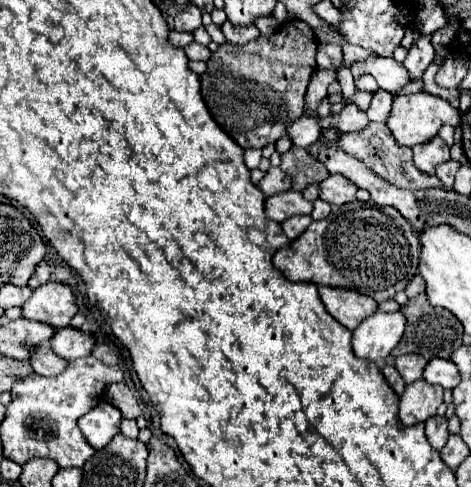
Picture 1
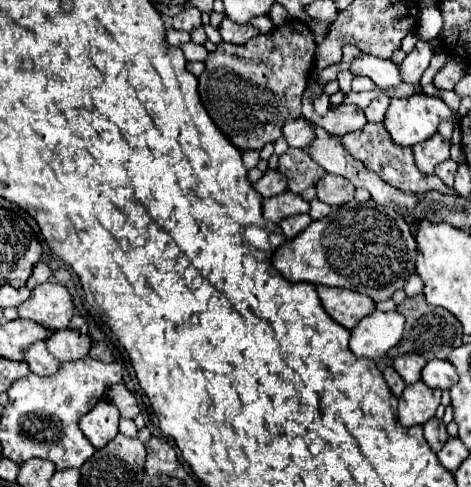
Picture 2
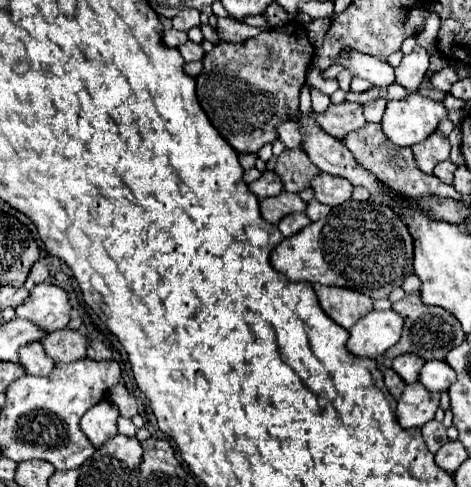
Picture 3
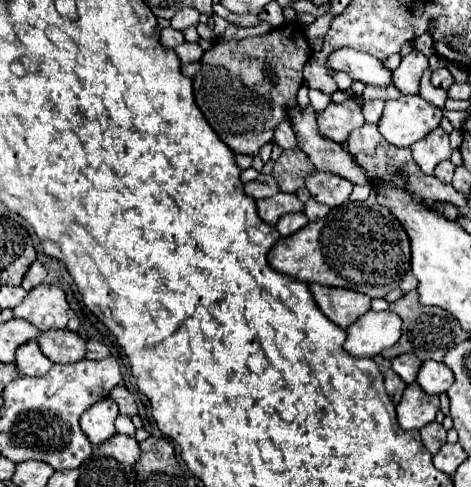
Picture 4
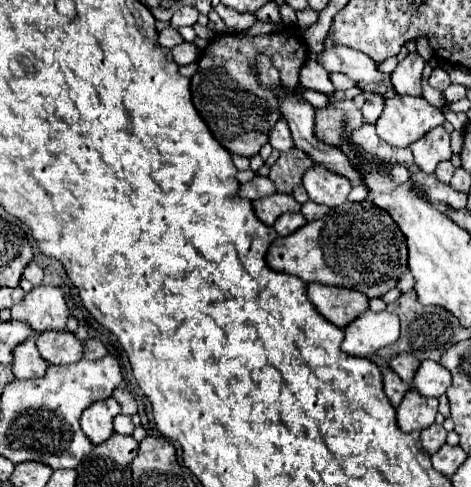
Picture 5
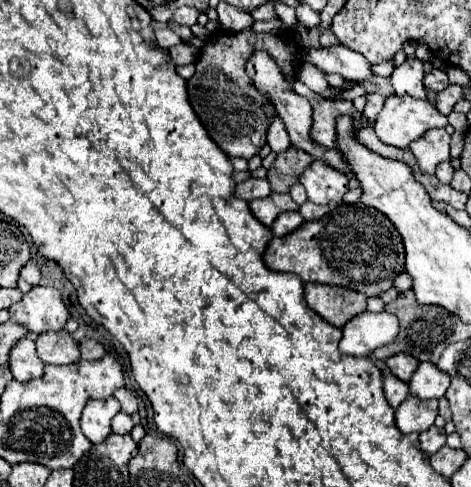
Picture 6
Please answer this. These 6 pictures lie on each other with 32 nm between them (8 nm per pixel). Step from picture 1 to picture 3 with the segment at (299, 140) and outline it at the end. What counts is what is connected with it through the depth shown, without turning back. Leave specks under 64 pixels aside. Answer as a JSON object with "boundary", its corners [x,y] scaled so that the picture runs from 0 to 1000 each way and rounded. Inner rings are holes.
{"boundary":[[[607,246],[590,263],[590,287],[607,304],[637,304],[641,300],[641,271],[633,267],[633,255],[624,246]]]}

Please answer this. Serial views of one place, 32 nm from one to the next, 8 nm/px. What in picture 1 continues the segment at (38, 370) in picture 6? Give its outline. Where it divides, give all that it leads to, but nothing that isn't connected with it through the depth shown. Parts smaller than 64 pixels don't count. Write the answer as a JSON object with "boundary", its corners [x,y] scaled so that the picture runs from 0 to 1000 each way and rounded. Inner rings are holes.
{"boundary":[[[93,702],[85,706],[85,715],[76,715],[64,731],[64,747],[68,747],[68,760],[85,772],[119,772],[127,768],[136,756],[140,756],[140,739],[123,735],[110,719],[106,719],[106,706]]]}

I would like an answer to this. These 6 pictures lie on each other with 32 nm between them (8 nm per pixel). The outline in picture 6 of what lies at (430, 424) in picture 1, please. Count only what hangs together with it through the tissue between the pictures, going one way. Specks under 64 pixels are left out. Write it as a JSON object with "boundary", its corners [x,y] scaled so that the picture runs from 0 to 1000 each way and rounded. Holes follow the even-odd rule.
{"boundary":[[[917,875],[909,887],[892,891],[892,920],[904,932],[930,928],[943,912],[947,912],[947,887],[938,879],[930,879],[930,875]]]}

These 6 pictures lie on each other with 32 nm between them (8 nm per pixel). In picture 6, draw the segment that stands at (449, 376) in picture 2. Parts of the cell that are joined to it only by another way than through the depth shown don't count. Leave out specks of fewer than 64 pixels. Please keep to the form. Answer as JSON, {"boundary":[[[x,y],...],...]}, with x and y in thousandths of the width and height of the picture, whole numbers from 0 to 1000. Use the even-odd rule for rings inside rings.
{"boundary":[[[896,743],[887,752],[887,760],[879,764],[875,780],[866,784],[870,809],[887,813],[892,821],[913,821],[913,817],[934,821],[951,797],[951,789],[955,789],[955,776],[913,743]]]}

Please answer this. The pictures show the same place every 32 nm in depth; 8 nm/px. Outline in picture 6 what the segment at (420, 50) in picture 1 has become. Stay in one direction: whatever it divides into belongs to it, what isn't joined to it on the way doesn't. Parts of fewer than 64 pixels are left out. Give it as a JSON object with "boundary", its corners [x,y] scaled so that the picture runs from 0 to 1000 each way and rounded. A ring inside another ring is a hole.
{"boundary":[[[866,115],[866,123],[854,136],[837,140],[832,177],[841,193],[854,193],[854,197],[862,193],[887,205],[904,205],[904,181],[896,172],[896,156],[900,156],[896,127],[879,115]]]}

